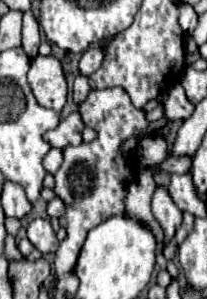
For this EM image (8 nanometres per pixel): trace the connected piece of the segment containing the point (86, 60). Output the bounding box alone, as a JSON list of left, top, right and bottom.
[80,48,104,76]

